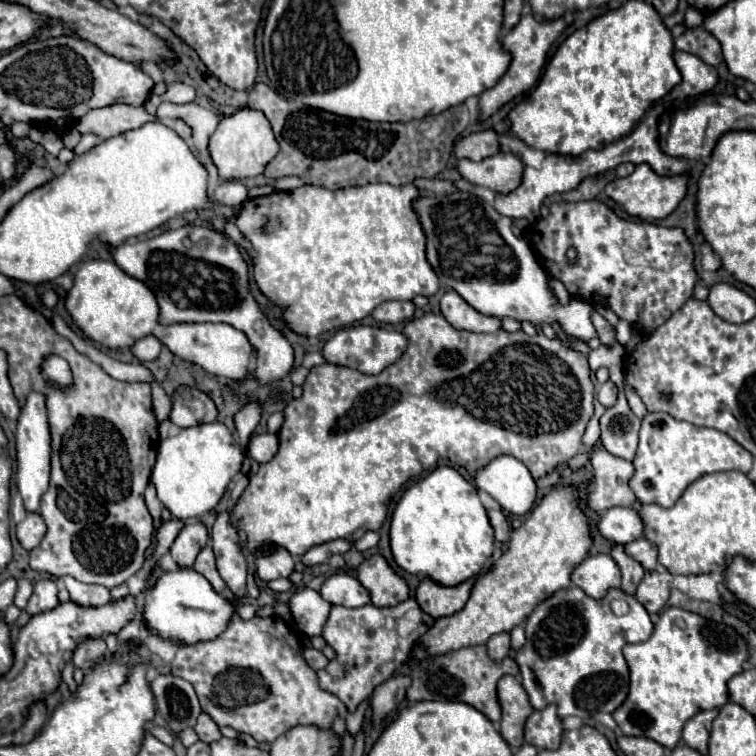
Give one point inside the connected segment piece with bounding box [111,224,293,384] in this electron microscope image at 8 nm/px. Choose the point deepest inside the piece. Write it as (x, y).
(197, 275)

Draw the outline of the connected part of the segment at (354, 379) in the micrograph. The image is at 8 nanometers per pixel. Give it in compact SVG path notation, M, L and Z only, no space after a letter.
M425 314L417 320L409 320L403 326L403 334L407 336L409 344L405 354L391 364L389 368L385 368L381 374L377 376L367 376L361 374L357 370L345 368L345 366L335 366L335 364L319 364L315 368L311 368L309 376L303 382L303 396L299 400L291 400L285 406L285 424L279 432L279 452L275 454L275 458L267 464L261 464L257 474L249 478L249 486L245 488L245 492L241 494L239 502L235 504L235 510L231 512L233 522L237 522L237 526L241 528L241 532L245 532L247 536L247 548L253 552L259 552L261 548L265 548L269 542L283 546L285 550L289 550L295 556L303 556L309 548L329 542L329 540L349 540L355 542L359 540L365 532L369 530L379 530L381 524L385 522L387 510L389 510L389 502L393 498L393 494L413 476L419 476L421 472L433 468L439 460L449 460L457 466L463 466L471 476L475 476L477 470L481 470L485 464L489 464L495 454L511 454L517 460L521 460L531 476L537 480L541 476L545 476L549 470L553 470L559 462L573 458L579 452L581 446L581 436L587 428L587 422L593 416L593 398L595 398L595 386L591 382L591 370L587 364L587 358L575 350L565 348L559 338L549 340L543 334L537 336L527 336L525 332L515 332L509 334L505 330L493 332L493 334L475 334L475 332L465 332L465 330L455 330L441 314Z

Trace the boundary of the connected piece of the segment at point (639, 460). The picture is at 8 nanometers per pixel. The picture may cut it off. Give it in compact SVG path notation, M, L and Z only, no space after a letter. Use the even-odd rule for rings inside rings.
M653 412L641 420L639 448L635 454L635 474L629 480L631 490L643 504L673 506L683 490L697 478L713 472L739 470L747 474L753 466L753 456L727 434L713 428L697 428L689 422L675 420L667 412Z

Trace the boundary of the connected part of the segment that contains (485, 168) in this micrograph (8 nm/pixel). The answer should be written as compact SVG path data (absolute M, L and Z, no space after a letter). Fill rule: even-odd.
M497 152L479 162L459 160L459 174L475 186L485 186L493 192L511 192L521 182L523 164L515 154Z

